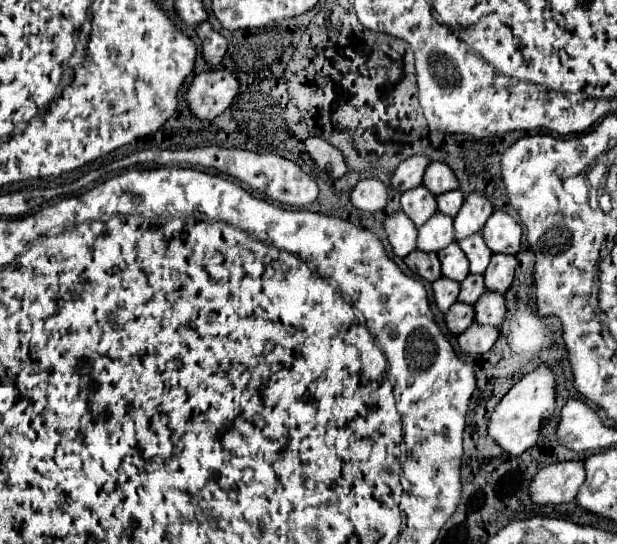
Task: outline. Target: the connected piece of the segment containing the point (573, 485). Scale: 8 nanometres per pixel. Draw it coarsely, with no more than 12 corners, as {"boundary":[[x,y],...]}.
{"boundary":[[583,461],[543,467],[535,503],[569,503],[585,481]]}

